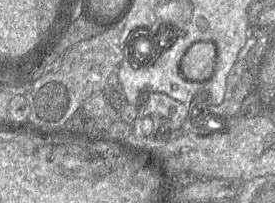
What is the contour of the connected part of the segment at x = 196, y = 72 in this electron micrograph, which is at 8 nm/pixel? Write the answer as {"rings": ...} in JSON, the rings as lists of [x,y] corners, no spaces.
{"rings":[[[212,41],[195,42],[180,63],[182,75],[191,81],[208,80],[217,63],[217,47]]]}

